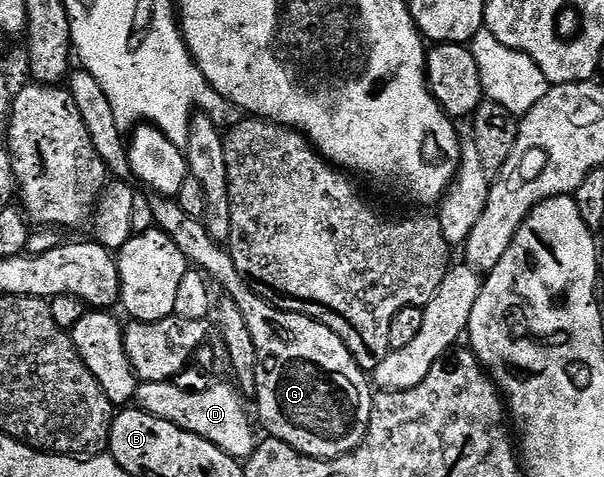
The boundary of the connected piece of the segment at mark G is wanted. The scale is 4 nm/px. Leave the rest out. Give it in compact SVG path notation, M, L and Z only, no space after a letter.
M153 196L152 210L156 220L155 228L160 229L186 255L188 261L195 268L203 271L211 282L219 288L222 287L224 295L232 301L241 311L246 325L250 328L250 335L254 338L255 351L258 356L256 368L256 396L258 403L259 424L269 436L285 442L307 457L328 460L340 457L344 453L351 453L360 445L361 439L368 433L369 419L372 414L372 398L374 389L367 375L360 365L350 355L349 348L342 343L336 332L317 320L297 313L287 312L270 304L257 295L242 279L241 273L234 266L231 252L223 244L217 243L199 217L186 215L180 204L171 197Z

